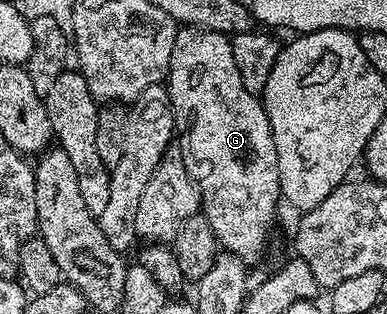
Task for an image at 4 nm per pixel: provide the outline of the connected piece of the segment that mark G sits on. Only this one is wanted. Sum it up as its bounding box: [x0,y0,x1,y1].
[166,27,282,266]

